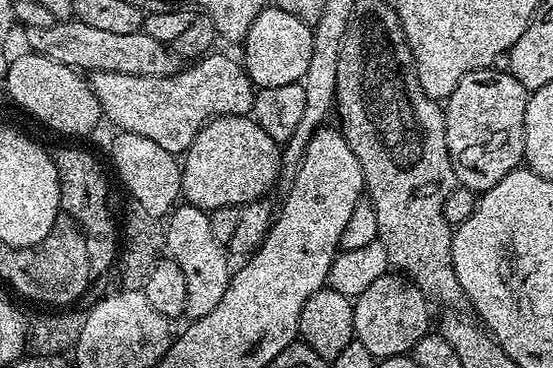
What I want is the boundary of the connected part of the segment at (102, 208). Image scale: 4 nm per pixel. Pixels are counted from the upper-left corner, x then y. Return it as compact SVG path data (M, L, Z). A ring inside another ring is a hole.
M80 147L51 148L50 154L58 169L63 214L73 219L86 237L86 254L93 276L103 276L113 270L122 242L117 220L116 223L112 220L112 211L108 208L108 179L104 176L104 167L90 152L83 151Z

